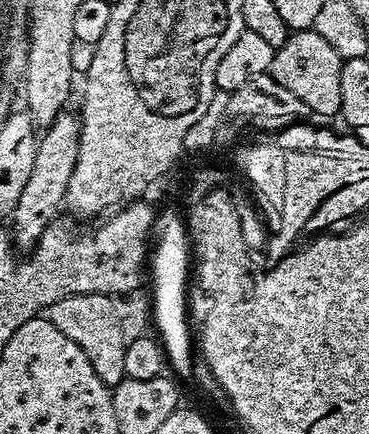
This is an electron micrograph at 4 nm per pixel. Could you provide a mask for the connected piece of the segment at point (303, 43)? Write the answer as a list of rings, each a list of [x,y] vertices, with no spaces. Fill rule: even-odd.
[[[290,32],[281,44],[275,45],[272,53],[271,74],[298,98],[301,109],[309,117],[328,122],[340,116],[340,95],[338,94],[338,70],[342,57],[339,56],[320,35],[311,32]]]

